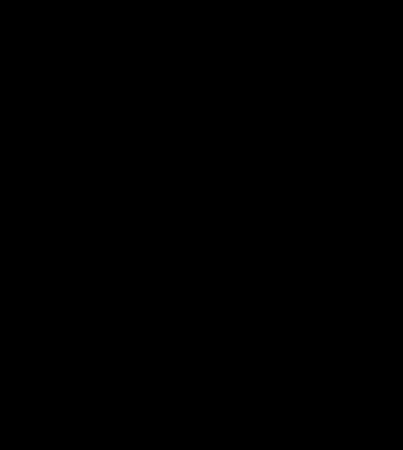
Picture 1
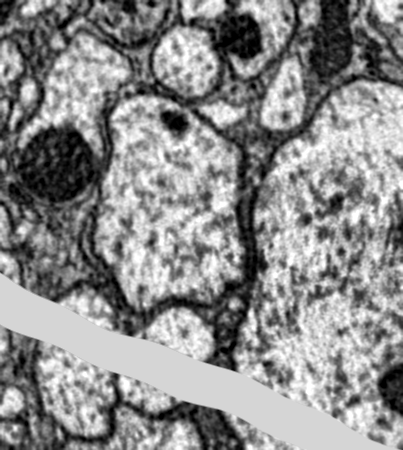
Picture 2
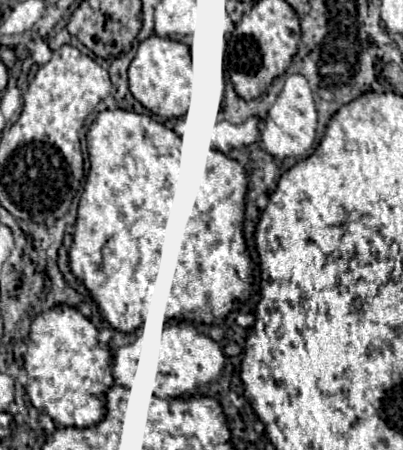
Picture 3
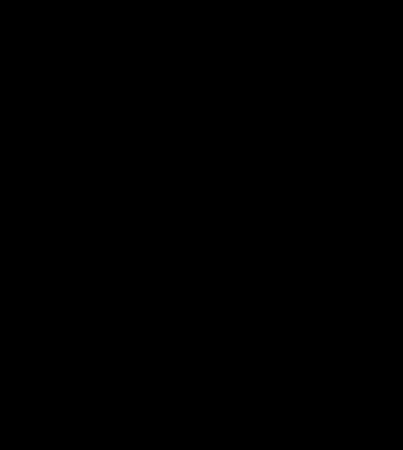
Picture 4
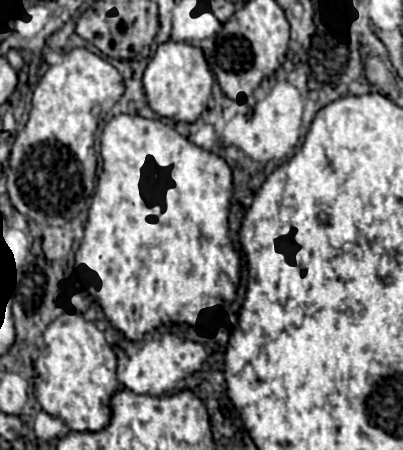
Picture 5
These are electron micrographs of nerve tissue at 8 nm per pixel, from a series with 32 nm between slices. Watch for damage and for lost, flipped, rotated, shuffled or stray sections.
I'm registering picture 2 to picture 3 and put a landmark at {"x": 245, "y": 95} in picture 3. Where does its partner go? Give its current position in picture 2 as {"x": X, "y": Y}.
{"x": 241, "y": 76}

